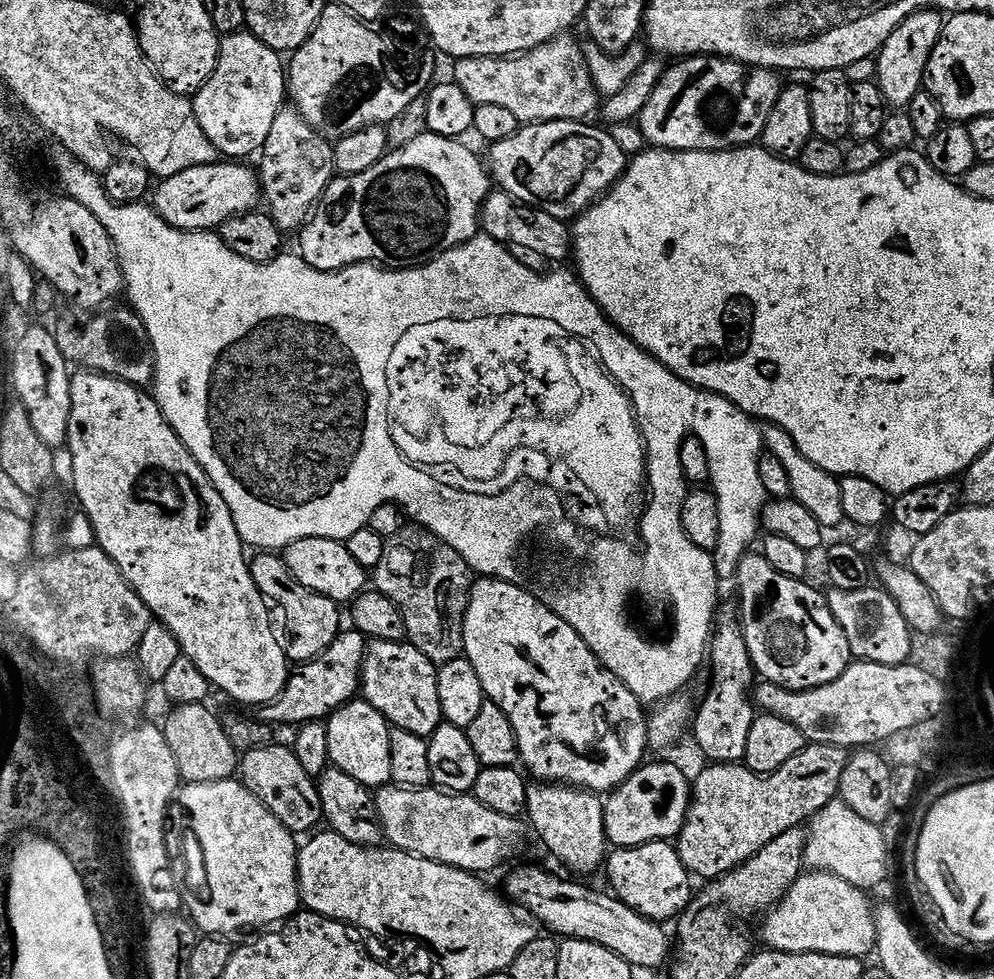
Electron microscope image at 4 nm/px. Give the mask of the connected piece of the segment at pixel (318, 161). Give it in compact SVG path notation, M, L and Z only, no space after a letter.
M288 106L278 114L270 130L270 138L264 143L260 154L262 160L258 167L258 179L264 200L268 202L268 214L283 233L291 234L300 224L310 222L320 208L324 192L334 176L333 145L300 117L295 107Z

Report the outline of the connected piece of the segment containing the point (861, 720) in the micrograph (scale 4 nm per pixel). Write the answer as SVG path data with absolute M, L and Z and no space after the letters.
M853 662L834 682L817 688L785 688L776 682L764 682L754 692L757 705L769 717L785 720L805 736L808 742L816 746L843 748L845 750L860 750L865 746L876 746L876 743L887 741L887 732L894 726L904 724L904 688L898 686L898 676L890 670L890 666Z

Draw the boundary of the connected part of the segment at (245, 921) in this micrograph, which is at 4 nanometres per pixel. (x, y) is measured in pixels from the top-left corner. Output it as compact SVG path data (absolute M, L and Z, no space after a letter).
M239 779L181 783L172 796L170 820L180 831L188 884L204 888L204 900L197 902L194 915L201 933L232 938L235 932L259 924L276 926L297 915L302 904L296 875L298 844Z

